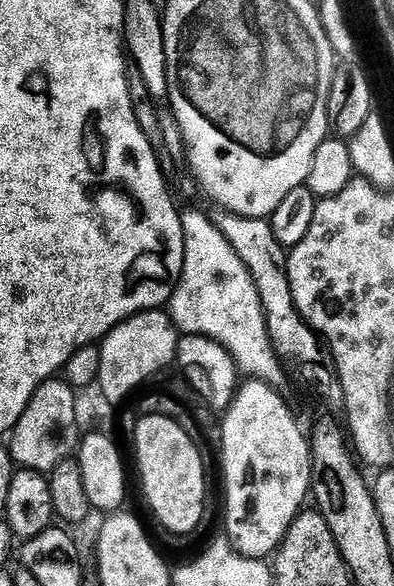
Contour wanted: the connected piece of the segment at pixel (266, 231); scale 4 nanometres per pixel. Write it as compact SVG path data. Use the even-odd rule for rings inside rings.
M221 207L214 209L212 220L215 227L232 243L232 247L244 259L248 271L254 277L258 294L262 300L262 309L266 312L266 326L270 342L274 344L274 352L283 362L298 365L298 373L310 384L310 389L326 405L343 404L342 383L337 372L332 371L329 364L322 362L324 349L320 344L319 334L310 328L310 324L298 313L296 303L292 299L292 287L286 274L287 250L276 239L269 220L260 217L242 217L239 213L230 213Z

